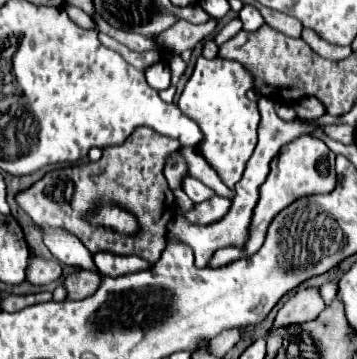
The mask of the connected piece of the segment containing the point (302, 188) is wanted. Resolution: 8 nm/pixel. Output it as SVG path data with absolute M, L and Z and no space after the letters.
M302 136L302 138L294 138L294 142L286 144L278 158L270 164L270 174L266 178L266 182L260 186L260 198L256 202L254 208L254 218L250 220L250 238L246 240L246 246L226 246L214 252L212 260L210 260L210 268L222 268L228 266L234 260L240 258L248 258L250 254L258 252L258 248L264 242L266 236L266 228L272 222L272 218L278 214L278 210L284 210L288 204L292 204L294 200L302 198L302 196L312 196L312 194L326 194L332 192L336 188L336 170L334 170L334 158L336 154L330 152L330 148L312 136Z

